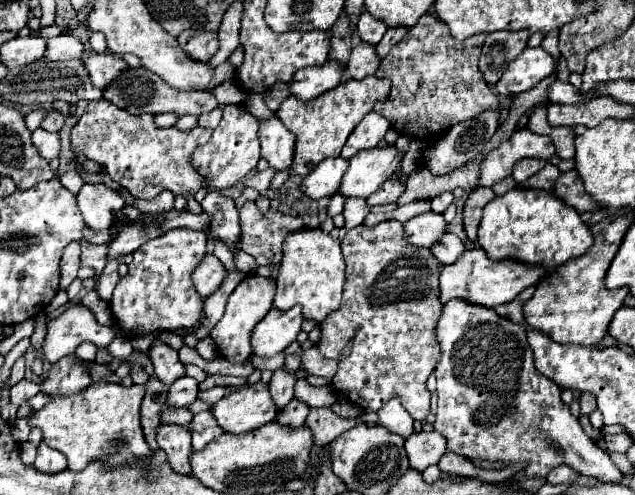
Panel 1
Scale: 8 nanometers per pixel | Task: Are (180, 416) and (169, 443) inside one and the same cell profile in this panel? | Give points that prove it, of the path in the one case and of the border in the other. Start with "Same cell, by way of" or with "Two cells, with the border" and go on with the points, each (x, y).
Two cells, with the border (162, 423), (173, 423), (179, 426), (188, 426)

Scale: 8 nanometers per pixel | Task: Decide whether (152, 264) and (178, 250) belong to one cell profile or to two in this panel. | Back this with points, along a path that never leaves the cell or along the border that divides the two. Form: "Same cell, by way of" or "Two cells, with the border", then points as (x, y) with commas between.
Same cell, by way of (150, 255)

